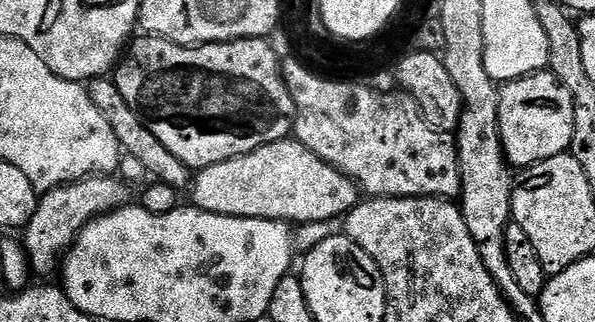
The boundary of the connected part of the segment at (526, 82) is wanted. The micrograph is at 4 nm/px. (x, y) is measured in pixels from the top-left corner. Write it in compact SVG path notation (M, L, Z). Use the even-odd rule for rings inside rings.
M549 70L502 84L498 94L498 121L502 149L515 169L525 170L532 164L570 152L574 133L572 98Z

